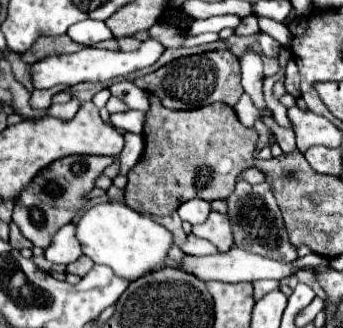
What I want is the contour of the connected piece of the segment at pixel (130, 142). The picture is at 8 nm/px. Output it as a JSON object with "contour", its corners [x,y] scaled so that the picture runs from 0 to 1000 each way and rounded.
{"contour":[[[364,405],[364,448],[347,473],[347,534],[370,534],[411,485],[417,473],[417,454],[423,454],[423,436],[417,436],[417,418],[399,412],[399,405]]]}

